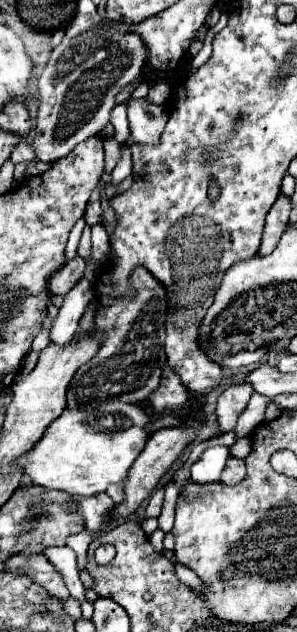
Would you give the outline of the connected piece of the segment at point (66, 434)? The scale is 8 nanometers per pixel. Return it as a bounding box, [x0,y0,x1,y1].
[18,402,150,498]

